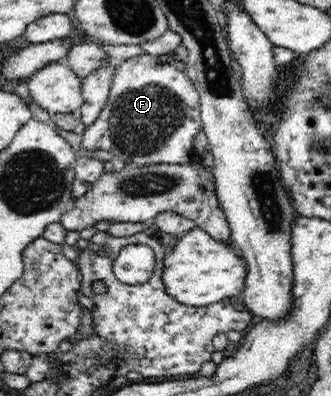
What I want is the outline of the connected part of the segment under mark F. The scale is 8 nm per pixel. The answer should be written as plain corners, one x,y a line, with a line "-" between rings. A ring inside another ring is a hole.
144,53
128,58
116,64
106,107
96,122
85,128
81,135
81,146
84,149
111,152
117,163
124,162
140,168
188,163
194,152
194,137
203,130
200,105
198,91
187,75
186,63
174,59
174,54
154,56

